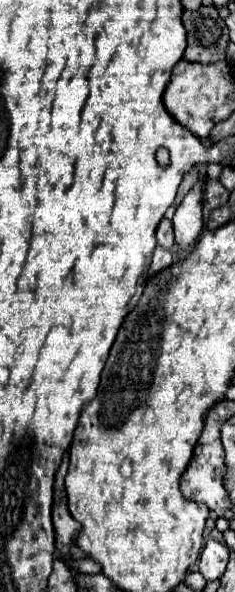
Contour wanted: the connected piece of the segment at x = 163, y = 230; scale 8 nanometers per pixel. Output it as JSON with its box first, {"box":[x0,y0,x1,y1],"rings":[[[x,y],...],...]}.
{"box":[155,219,175,249],"rings":[[[163,219],[163,221],[159,223],[159,227],[157,227],[155,237],[157,237],[157,245],[161,245],[161,247],[165,247],[165,249],[171,249],[173,243],[175,243],[175,241],[173,241],[173,225],[171,225],[171,221]]]}

